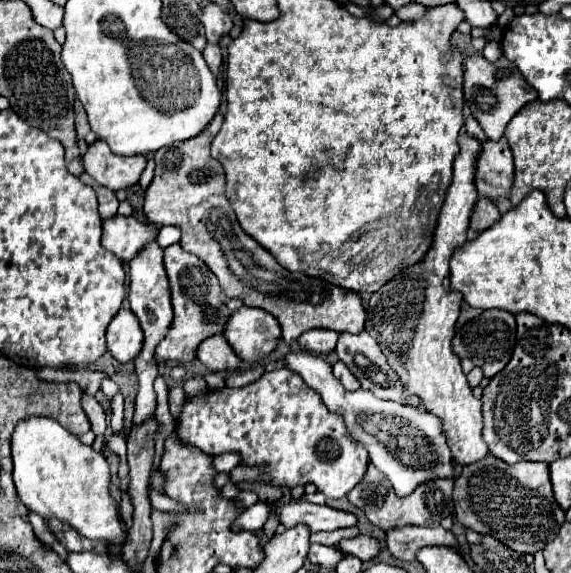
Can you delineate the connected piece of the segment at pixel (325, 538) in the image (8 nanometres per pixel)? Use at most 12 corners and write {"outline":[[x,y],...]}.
{"outline":[[358,527],[318,531],[312,543],[336,545],[336,541],[358,537]]}

